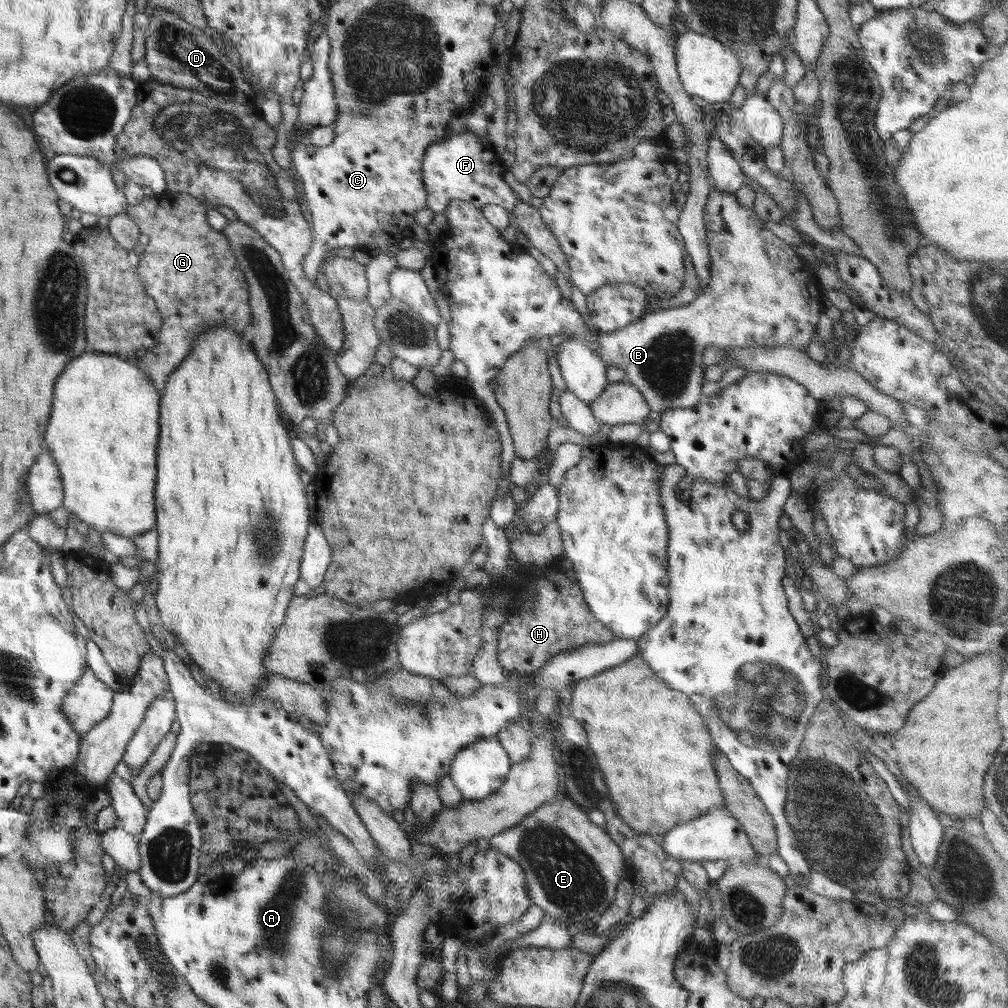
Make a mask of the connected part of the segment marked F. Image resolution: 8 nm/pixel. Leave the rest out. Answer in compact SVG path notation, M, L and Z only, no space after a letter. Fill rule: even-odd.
M470 129L454 135L441 133L440 137L442 139L426 145L422 159L427 206L432 212L444 213L452 200L464 200L480 209L486 205L502 206L508 212L514 209L519 197L504 180L507 169L502 164L500 154L486 140Z

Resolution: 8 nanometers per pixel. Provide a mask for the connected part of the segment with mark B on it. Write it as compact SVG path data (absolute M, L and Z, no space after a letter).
M711 190L707 196L703 219L711 259L711 279L704 292L691 304L668 310L660 309L612 332L598 331L596 343L588 343L588 348L600 356L604 365L620 368L625 373L626 381L642 393L651 410L656 412L692 408L708 400L702 394L705 379L702 352L706 348L794 346L805 351L822 313L821 289L806 260L767 230L752 207L740 206L736 194Z

